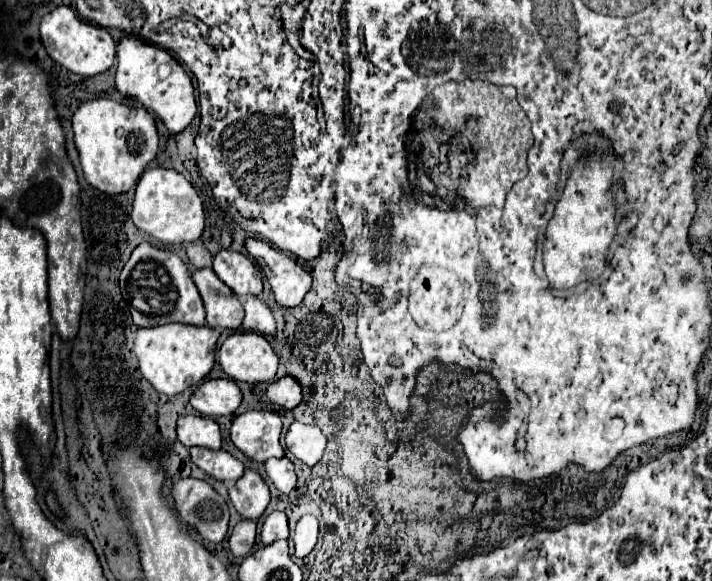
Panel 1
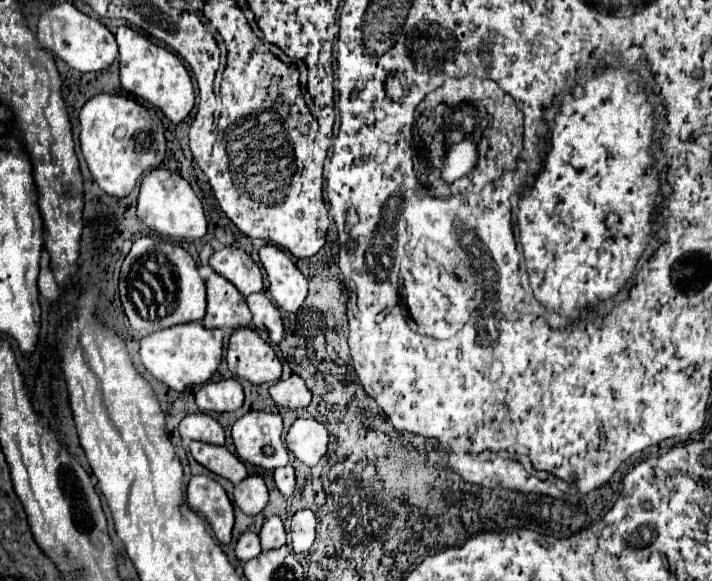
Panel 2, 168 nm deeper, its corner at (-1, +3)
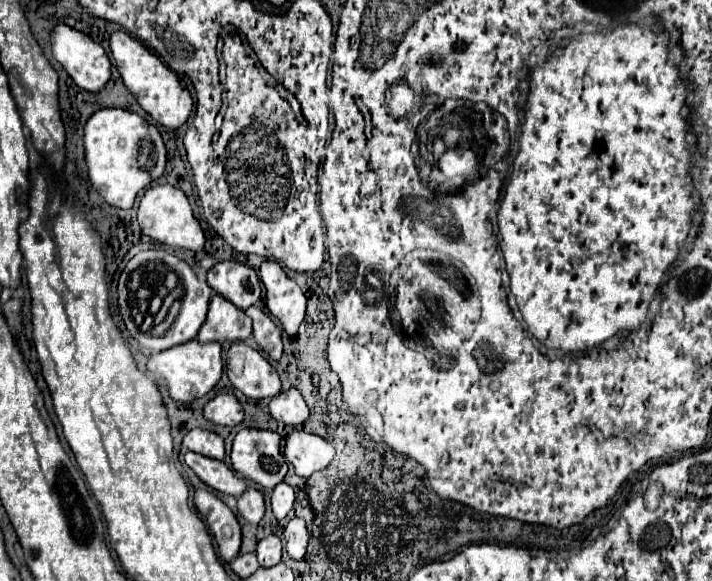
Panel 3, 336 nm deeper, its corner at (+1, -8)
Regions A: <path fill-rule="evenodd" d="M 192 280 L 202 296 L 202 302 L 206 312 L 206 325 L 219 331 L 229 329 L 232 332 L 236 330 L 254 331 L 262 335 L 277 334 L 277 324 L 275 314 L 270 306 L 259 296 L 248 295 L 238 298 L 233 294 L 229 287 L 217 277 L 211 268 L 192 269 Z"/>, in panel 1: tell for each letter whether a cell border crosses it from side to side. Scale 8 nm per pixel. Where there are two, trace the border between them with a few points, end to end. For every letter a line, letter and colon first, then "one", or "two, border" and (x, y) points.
A: two, border (241, 298), (240, 302), (244, 311), (240, 325), (241, 329)

